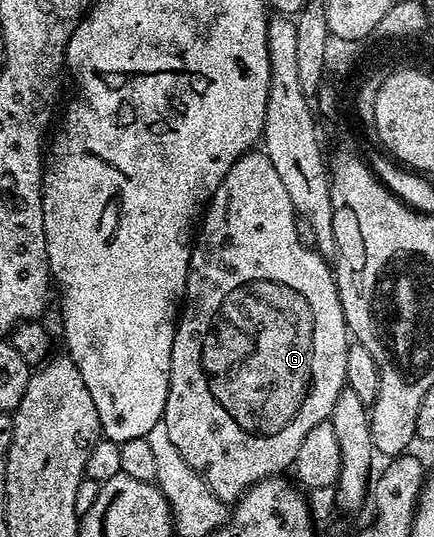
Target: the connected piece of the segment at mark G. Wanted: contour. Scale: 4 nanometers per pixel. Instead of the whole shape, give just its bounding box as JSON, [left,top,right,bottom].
[163,149,351,505]

